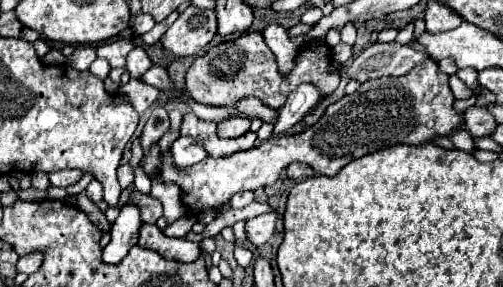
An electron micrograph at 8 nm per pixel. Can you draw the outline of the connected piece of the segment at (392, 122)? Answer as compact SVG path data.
M426 59L404 77L382 77L362 83L358 91L332 103L322 119L304 133L272 137L254 149L234 153L230 157L206 157L198 165L186 167L186 171L178 171L178 167L174 167L170 149L160 151L158 143L154 143L140 165L148 177L158 175L164 183L176 183L180 187L182 205L192 215L198 215L220 209L238 191L256 191L258 187L274 185L280 171L296 161L310 165L320 175L332 177L344 165L368 153L402 143L424 145L458 129L464 129L464 115L454 111L454 97L448 87L448 79L440 73L434 59Z

